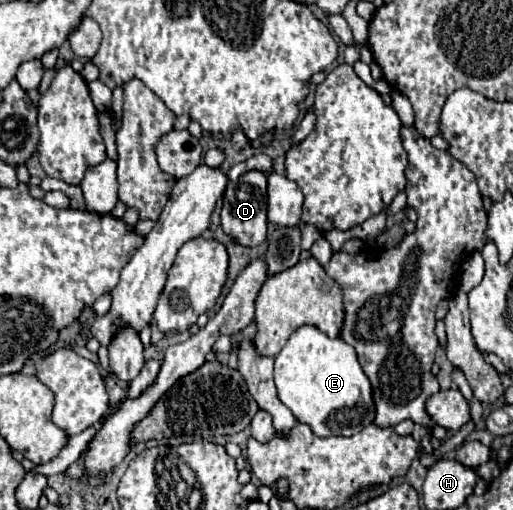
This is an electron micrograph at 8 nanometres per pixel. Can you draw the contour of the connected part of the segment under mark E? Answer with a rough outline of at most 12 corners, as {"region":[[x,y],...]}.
{"region":[[300,326],[276,356],[278,398],[318,436],[374,422],[342,338]]}

